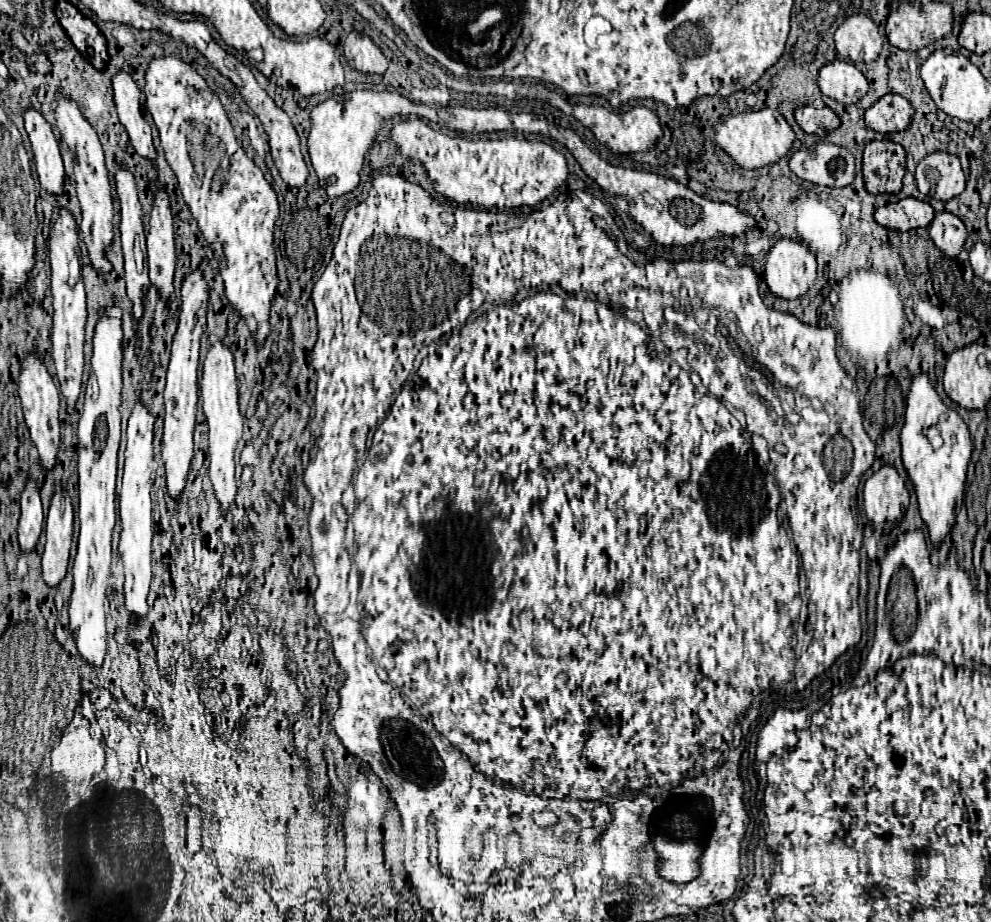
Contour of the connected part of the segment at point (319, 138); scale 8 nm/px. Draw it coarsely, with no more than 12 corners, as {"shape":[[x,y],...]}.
{"shape":[[358,90],[312,110],[310,162],[352,192],[384,120],[426,118],[398,92]]}

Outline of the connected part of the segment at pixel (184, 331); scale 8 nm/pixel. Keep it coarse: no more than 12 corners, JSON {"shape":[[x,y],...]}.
{"shape":[[200,270],[182,284],[164,388],[162,460],[180,500],[194,456],[198,350],[208,310]]}

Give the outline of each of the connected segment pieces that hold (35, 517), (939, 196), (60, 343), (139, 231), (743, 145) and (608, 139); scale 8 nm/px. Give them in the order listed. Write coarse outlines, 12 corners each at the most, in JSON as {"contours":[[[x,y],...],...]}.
{"contours":[[[28,480],[22,492],[18,544],[32,552],[44,524],[38,488]],[[932,152],[916,168],[924,196],[952,200],[966,188],[958,156]],[[58,210],[50,240],[50,356],[66,412],[84,370],[86,294],[74,276],[76,220]],[[116,172],[126,290],[140,322],[150,288],[136,184]],[[778,110],[732,114],[718,146],[746,170],[776,164],[796,134]],[[576,104],[574,118],[616,154],[652,150],[662,138],[646,106],[620,114]]]}

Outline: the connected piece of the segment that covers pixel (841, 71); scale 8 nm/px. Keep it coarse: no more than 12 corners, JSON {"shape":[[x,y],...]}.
{"shape":[[842,60],[820,68],[824,96],[856,104],[868,92],[866,76]]}

